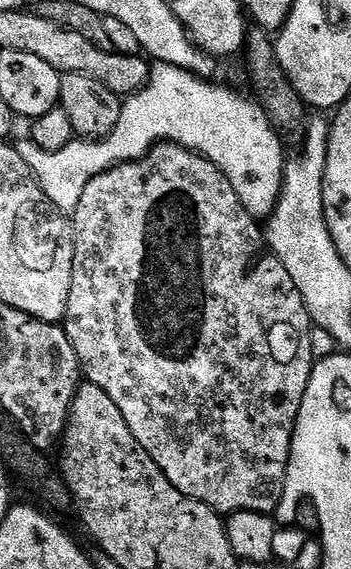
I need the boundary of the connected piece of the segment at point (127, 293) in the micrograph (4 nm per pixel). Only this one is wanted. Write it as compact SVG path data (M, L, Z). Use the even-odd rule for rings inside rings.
M160 142L154 148L150 148L140 160L129 160L126 164L117 164L113 168L107 168L89 181L85 186L85 194L81 194L73 213L73 235L75 237L75 257L73 258L73 272L69 286L67 315L62 321L61 327L66 332L73 350L77 354L82 375L90 383L101 386L101 390L105 390L105 394L109 394L109 398L113 398L117 410L121 410L121 418L125 418L125 426L129 426L129 430L135 441L138 442L139 447L145 450L145 454L149 454L149 458L153 458L153 462L157 462L157 466L165 474L165 478L169 478L169 482L173 482L173 486L177 486L177 490L181 490L181 494L205 502L205 506L215 509L220 514L230 514L241 510L274 513L279 504L279 494L283 491L283 483L287 477L287 463L291 457L291 439L295 437L295 423L299 417L301 402L305 398L305 390L309 386L312 367L317 360L317 357L311 353L313 325L311 315L307 312L307 307L297 290L297 286L293 286L293 278L289 278L289 270L285 270L285 266L281 266L279 259L272 256L270 251L265 250L265 236L261 231L260 221L247 213L245 206L241 206L241 198L237 198L237 190L233 190L229 178L225 178L223 171L216 164L205 159L204 156L199 156L196 152L181 147L180 144Z

